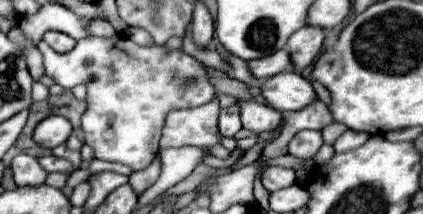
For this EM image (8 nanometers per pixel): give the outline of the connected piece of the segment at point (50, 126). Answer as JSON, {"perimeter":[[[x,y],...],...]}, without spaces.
{"perimeter":[[[50,115],[44,121],[40,121],[38,127],[34,129],[34,141],[42,147],[54,149],[54,147],[66,143],[70,133],[72,133],[72,125],[68,119],[60,117],[60,115]]]}

